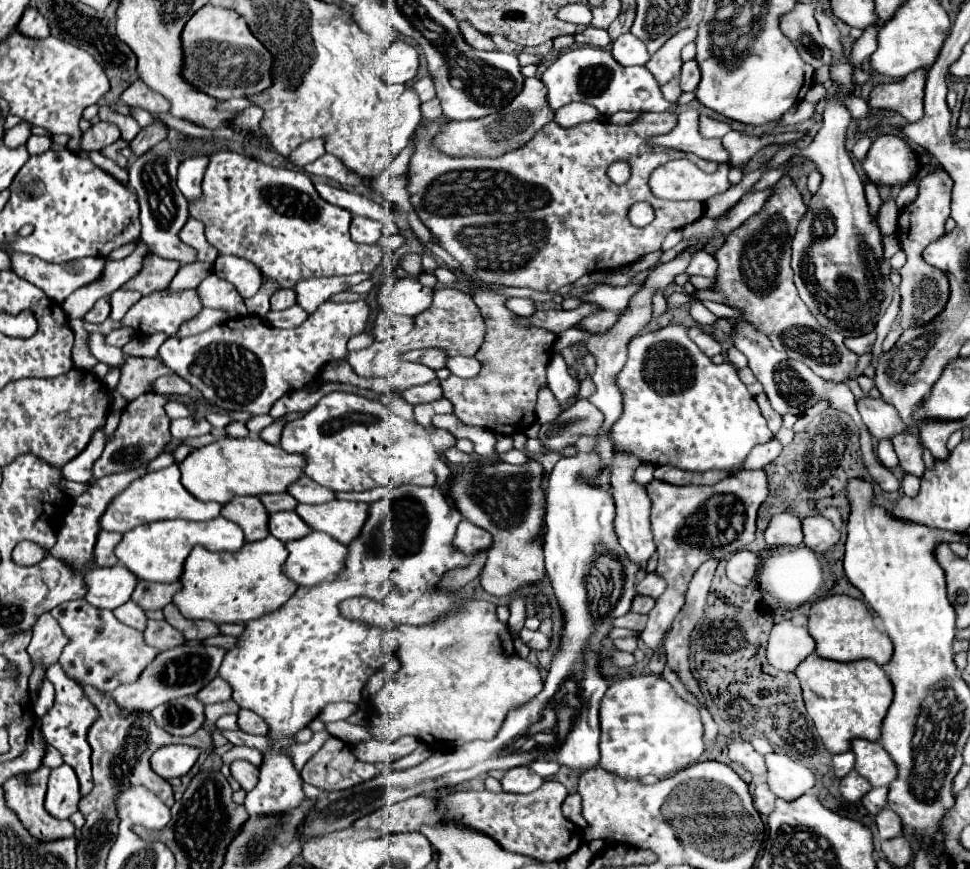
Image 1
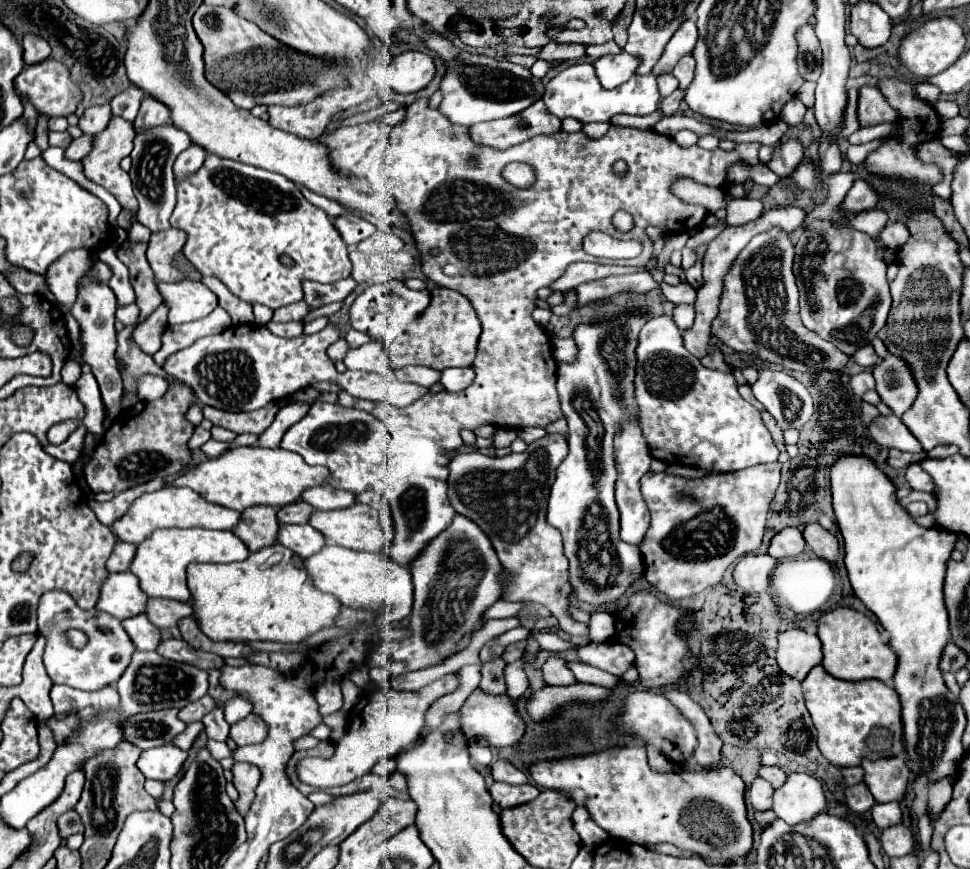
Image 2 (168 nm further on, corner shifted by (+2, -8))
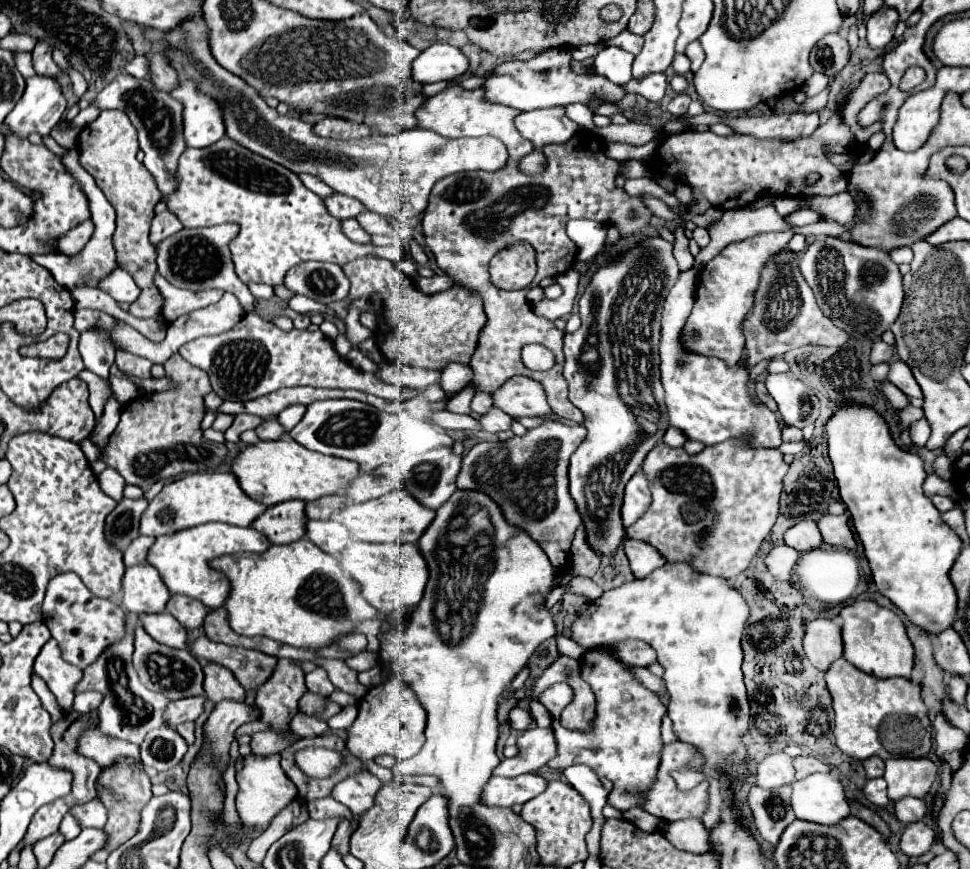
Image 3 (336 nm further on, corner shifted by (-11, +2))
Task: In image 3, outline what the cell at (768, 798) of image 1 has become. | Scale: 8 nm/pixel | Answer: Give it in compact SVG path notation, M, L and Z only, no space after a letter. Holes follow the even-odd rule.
M784 752L772 753L758 763L756 783L766 789L776 789L786 783L794 783L792 757Z

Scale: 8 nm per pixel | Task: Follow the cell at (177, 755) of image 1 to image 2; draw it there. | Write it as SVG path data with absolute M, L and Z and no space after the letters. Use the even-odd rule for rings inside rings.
M161 745L143 751L137 761L137 767L147 779L169 781L181 771L185 761L187 761L187 753L183 749L177 749L175 745Z

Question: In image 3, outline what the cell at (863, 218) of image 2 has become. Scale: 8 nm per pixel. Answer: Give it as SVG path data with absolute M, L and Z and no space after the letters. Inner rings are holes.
M798 211L794 215L786 215L784 221L792 223L792 225L808 225L822 222L823 220L817 213L812 213L812 211Z

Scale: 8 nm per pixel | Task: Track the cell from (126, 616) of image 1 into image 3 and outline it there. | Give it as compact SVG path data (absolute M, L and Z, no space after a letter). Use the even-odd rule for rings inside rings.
M152 613L152 615L140 615L140 623L144 625L146 633L156 639L158 643L174 649L186 649L188 633L186 629L170 615L170 613Z

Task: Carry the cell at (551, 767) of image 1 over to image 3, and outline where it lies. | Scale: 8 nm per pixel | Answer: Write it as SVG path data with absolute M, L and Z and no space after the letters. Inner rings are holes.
M540 727L528 729L518 739L518 747L520 747L520 755L512 757L512 759L504 759L494 769L494 775L516 777L522 773L538 771L556 753L556 743L554 743L554 735L552 735L550 727L548 729L540 729Z

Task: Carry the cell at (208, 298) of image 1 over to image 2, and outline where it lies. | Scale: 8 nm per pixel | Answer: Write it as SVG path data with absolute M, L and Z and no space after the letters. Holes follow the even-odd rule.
M181 281L181 283L159 283L163 301L171 307L169 323L187 323L197 321L209 315L217 305L217 295L205 287L203 283L195 281Z

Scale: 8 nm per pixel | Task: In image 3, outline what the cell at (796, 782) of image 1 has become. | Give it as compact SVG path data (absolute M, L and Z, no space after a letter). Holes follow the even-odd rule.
M814 773L792 783L792 787L792 809L796 819L834 827L852 815L842 783L832 773Z

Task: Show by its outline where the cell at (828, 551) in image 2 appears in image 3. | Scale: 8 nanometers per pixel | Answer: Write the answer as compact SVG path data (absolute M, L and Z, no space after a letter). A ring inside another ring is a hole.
M822 515L818 521L818 527L820 527L820 533L822 533L826 545L846 547L850 551L854 551L858 547L846 515Z

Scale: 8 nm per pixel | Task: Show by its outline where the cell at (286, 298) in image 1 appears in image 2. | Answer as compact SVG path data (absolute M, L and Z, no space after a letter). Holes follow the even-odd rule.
M303 301L279 307L273 311L273 321L303 321L313 309L309 309L309 305L305 305Z

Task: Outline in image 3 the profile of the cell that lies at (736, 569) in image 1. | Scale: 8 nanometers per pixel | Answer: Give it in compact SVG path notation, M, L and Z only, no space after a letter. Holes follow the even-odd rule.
M778 545L770 551L770 555L766 557L766 565L768 571L782 581L790 581L792 577L792 569L796 567L796 561L800 559L800 551L786 547L786 545Z

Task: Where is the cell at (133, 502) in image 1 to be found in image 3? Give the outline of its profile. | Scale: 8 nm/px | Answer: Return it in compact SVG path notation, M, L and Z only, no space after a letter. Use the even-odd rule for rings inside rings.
M192 473L164 485L164 489L148 503L140 519L140 535L168 535L210 521L224 521L238 527L250 527L266 507L250 499L232 473Z

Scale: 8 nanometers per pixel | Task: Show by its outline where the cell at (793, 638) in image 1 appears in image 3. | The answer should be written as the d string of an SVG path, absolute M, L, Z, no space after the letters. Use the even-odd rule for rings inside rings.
M816 619L806 625L804 653L814 667L826 671L836 659L844 655L842 627L830 619Z

